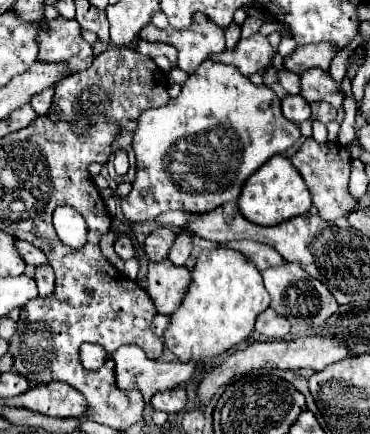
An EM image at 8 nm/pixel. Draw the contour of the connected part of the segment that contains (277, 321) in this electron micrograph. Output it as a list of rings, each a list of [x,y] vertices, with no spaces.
[[[268,308],[256,318],[256,332],[266,338],[280,340],[290,332],[290,322],[284,316],[276,314],[272,308]]]

